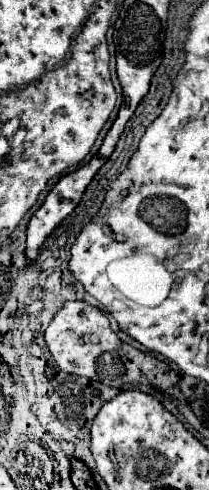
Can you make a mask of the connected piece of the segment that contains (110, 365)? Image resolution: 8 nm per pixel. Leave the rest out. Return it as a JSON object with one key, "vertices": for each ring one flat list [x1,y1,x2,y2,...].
{"vertices":[[67,301,57,311,57,315,53,317,53,321,45,331,45,343,51,351,51,357,63,371,87,379,99,379,109,383,111,387,141,383,165,391,169,387,175,387,179,381,177,373,165,361,123,343,109,327,109,319,97,307,85,301]]}

